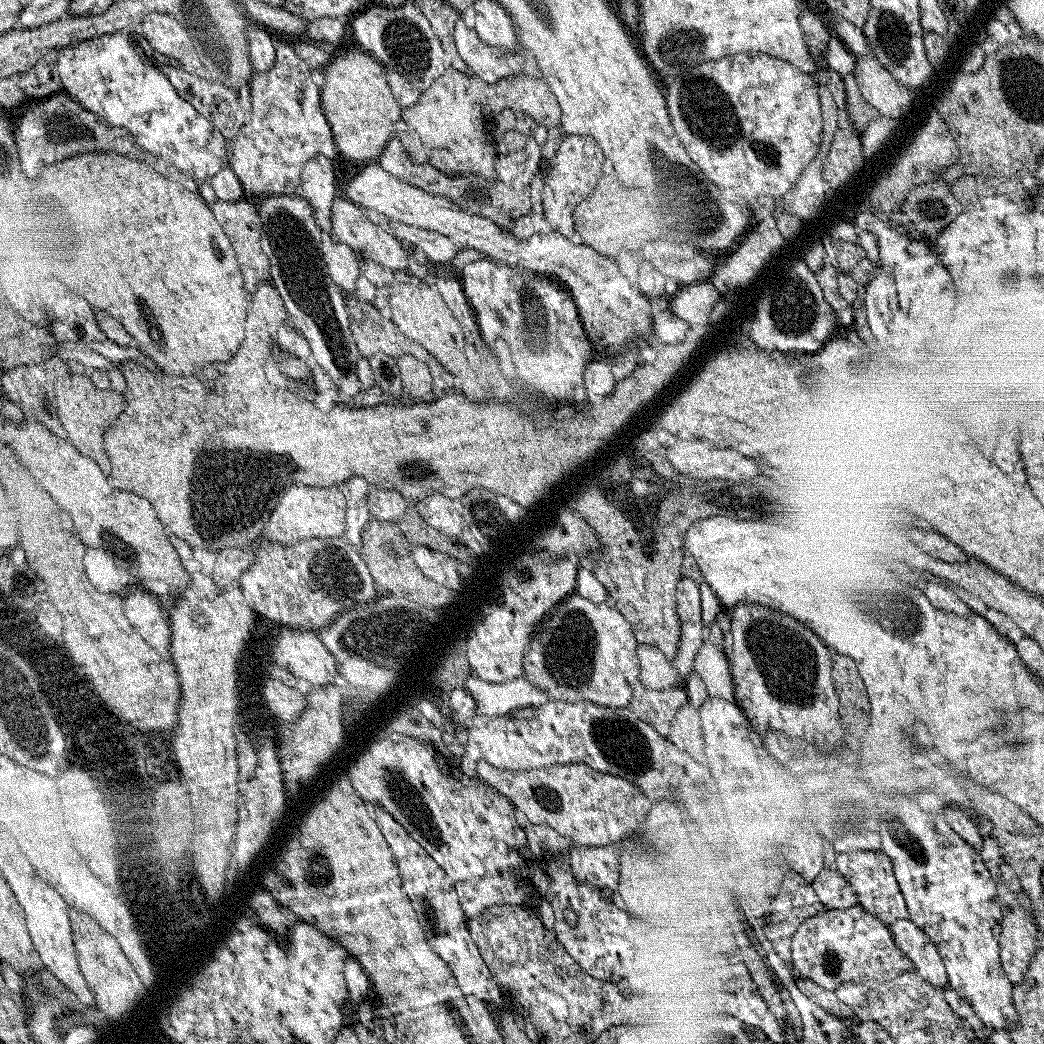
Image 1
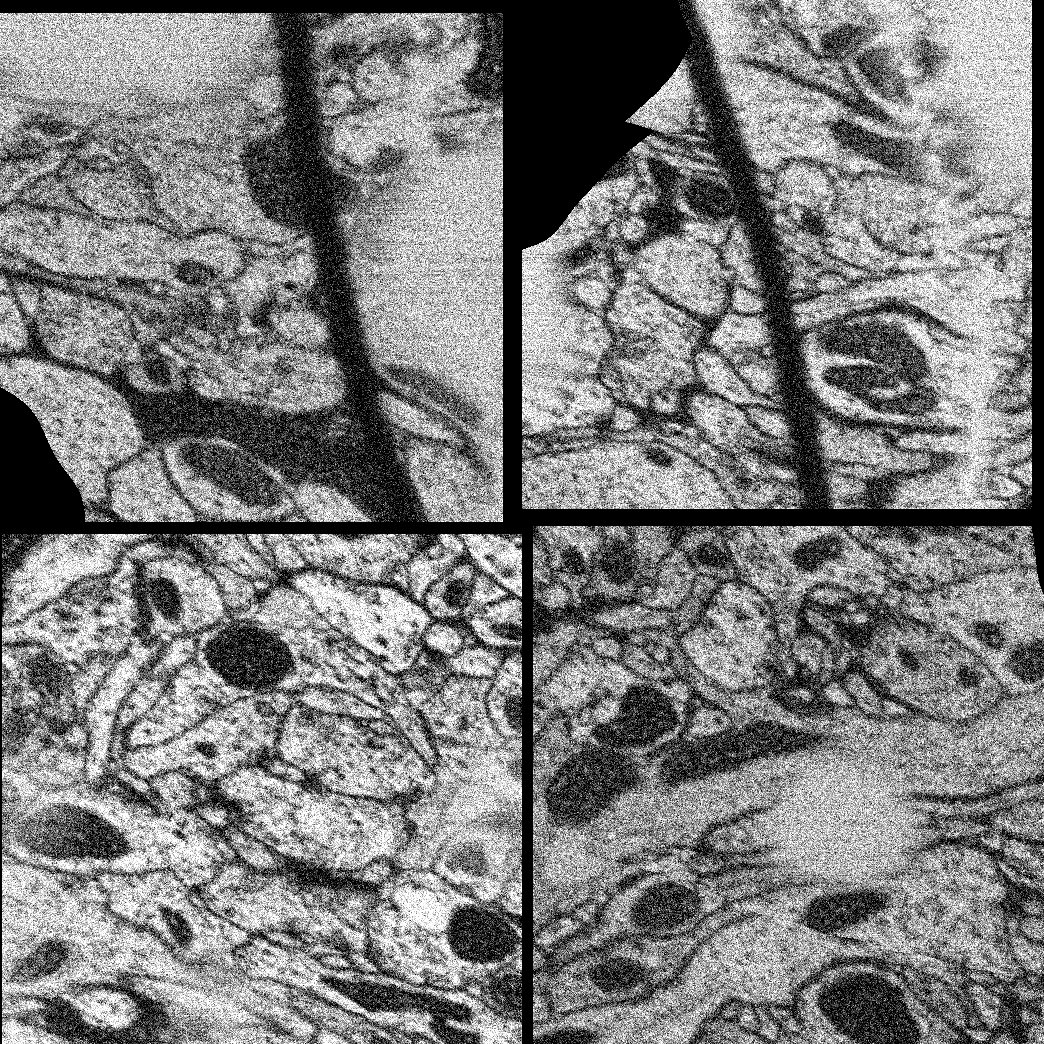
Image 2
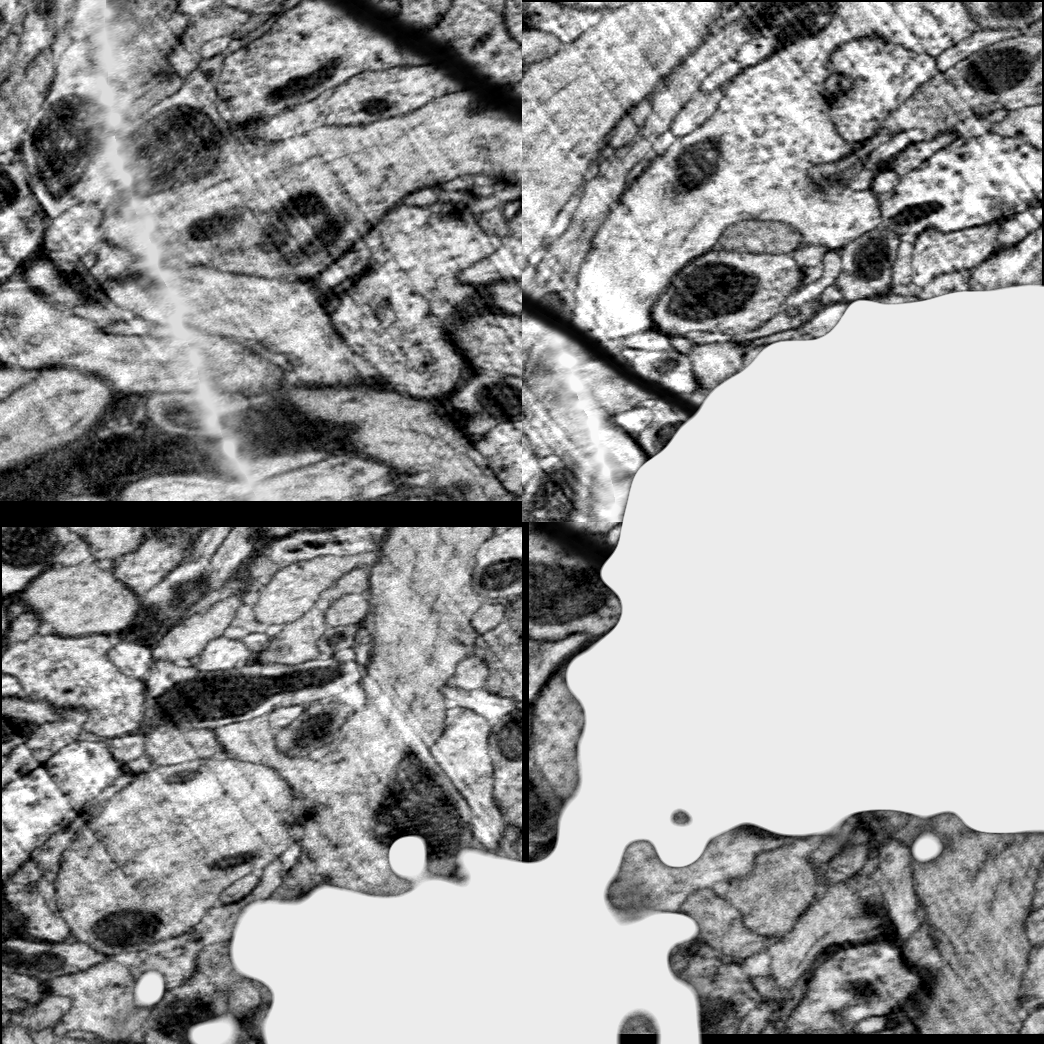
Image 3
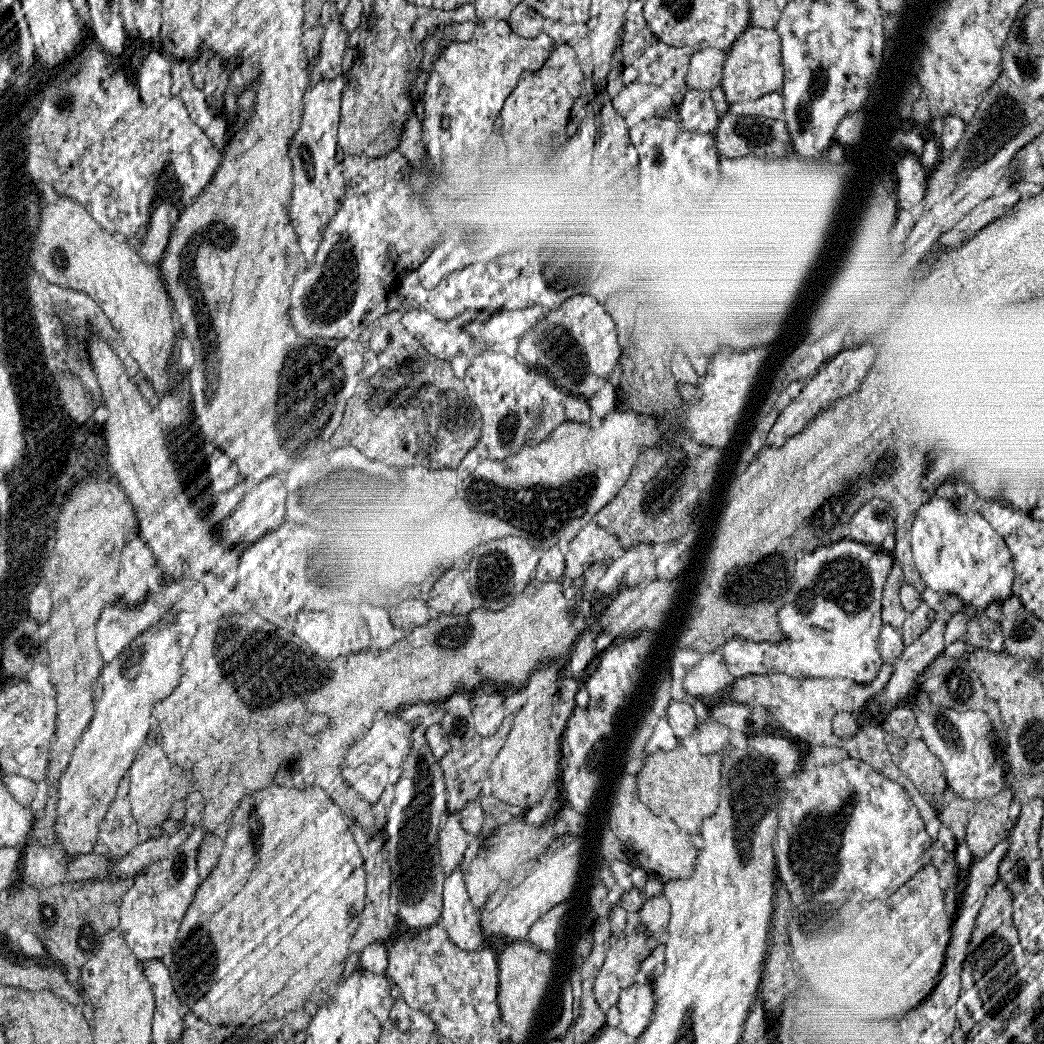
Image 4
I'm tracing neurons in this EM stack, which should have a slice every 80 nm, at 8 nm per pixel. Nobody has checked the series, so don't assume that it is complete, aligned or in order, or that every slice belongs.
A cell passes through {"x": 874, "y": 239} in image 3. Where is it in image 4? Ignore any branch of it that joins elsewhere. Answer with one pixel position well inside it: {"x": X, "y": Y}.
{"x": 740, "y": 134}

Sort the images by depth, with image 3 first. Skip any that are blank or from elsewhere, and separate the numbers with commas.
3, 1, 4, 2

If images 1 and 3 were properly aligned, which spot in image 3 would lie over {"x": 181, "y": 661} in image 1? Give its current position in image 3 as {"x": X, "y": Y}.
{"x": 45, "y": 365}

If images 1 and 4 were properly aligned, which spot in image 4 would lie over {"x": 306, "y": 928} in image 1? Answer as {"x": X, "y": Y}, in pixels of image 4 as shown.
{"x": 193, "y": 196}

